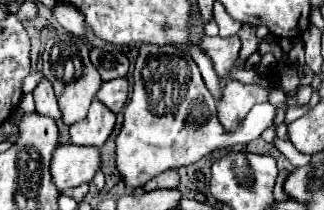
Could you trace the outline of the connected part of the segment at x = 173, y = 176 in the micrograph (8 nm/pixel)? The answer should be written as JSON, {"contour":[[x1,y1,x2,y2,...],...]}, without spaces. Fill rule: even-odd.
{"contour":[[168,169,166,173,160,173,158,177,152,177,142,189,144,191,154,191,154,189,176,189,178,187,178,171,176,169]]}

